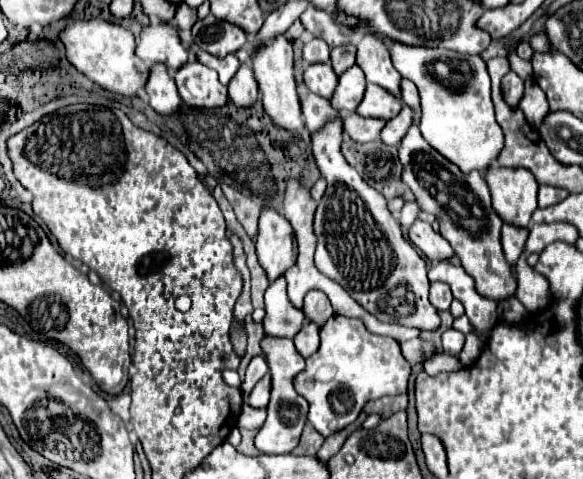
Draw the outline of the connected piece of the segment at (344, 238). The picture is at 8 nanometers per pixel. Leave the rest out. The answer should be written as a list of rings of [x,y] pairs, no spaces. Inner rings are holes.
[[[332,117],[332,121],[328,121],[322,129],[318,129],[318,133],[312,133],[314,159],[316,159],[318,169],[322,171],[322,177],[328,181],[328,189],[326,189],[322,201],[318,203],[318,211],[316,211],[316,219],[314,219],[314,233],[318,237],[316,267],[324,275],[328,275],[336,283],[340,283],[366,311],[376,315],[380,321],[400,323],[406,327],[416,327],[420,331],[436,331],[440,327],[440,317],[428,299],[430,281],[426,277],[424,259],[414,249],[414,245],[410,245],[404,239],[398,221],[394,221],[392,213],[386,207],[386,199],[376,189],[372,189],[366,181],[362,181],[362,177],[344,161],[344,157],[340,153],[340,143],[342,143],[342,117]],[[398,287],[408,287],[410,295],[408,297],[402,295],[402,311],[388,311],[388,305],[390,305],[388,297]]]

